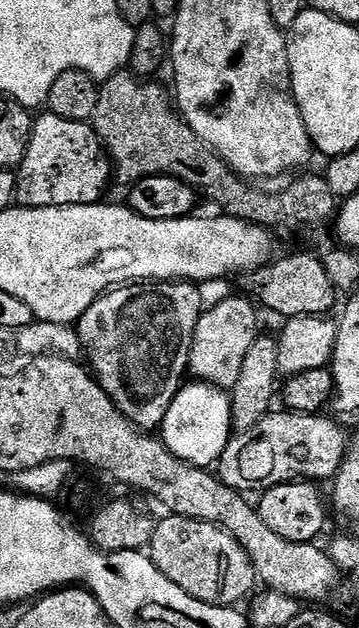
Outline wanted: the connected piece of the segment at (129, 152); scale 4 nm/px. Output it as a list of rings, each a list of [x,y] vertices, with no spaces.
[[[123,71],[120,73],[113,73],[107,81],[101,82],[100,88],[98,90],[98,98],[96,99],[96,111],[92,118],[92,128],[97,137],[102,141],[102,148],[106,150],[106,156],[110,158],[110,163],[112,166],[113,176],[116,178],[116,181],[119,181],[123,187],[129,187],[134,184],[134,182],[144,179],[145,177],[175,177],[180,179],[186,185],[191,185],[194,190],[201,191],[202,189],[206,192],[206,197],[210,201],[215,201],[219,205],[219,210],[225,211],[231,217],[238,217],[242,221],[251,221],[254,225],[260,225],[263,227],[275,227],[274,225],[322,225],[325,221],[333,222],[336,217],[336,210],[339,208],[340,201],[339,198],[335,197],[332,187],[328,187],[325,176],[319,175],[318,177],[314,173],[307,172],[305,175],[307,177],[299,176],[297,179],[299,181],[294,181],[291,183],[287,189],[282,189],[279,193],[265,193],[262,190],[262,187],[259,187],[257,184],[251,183],[235,173],[231,165],[220,156],[219,153],[214,152],[210,146],[206,145],[200,139],[200,135],[196,135],[196,131],[192,131],[192,127],[186,124],[182,120],[181,116],[176,112],[175,106],[172,104],[171,98],[170,101],[166,98],[166,93],[157,85],[157,80],[154,79],[143,79],[141,77],[135,76],[129,71]]]

